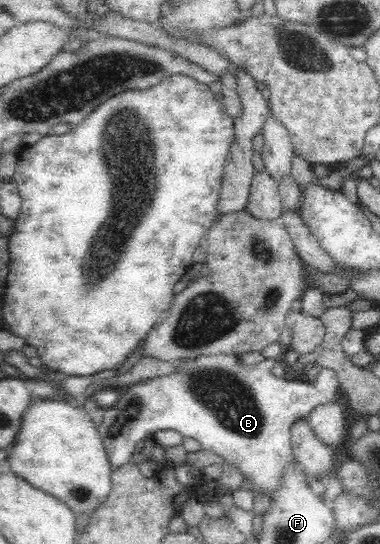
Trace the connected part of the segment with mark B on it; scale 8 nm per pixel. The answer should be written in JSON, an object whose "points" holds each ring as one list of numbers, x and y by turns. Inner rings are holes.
{"points":[[232,351,190,354,189,356,182,356,181,358,176,358,172,361,173,367,169,372,164,372,163,374,155,376,146,376,145,378,136,380,134,383,127,385,125,388,118,390,119,396,117,402,114,403,112,407,104,409,102,423,97,426,97,433,102,438,104,447,106,448,108,457,110,458,110,463,112,463,112,467,117,468,118,466,132,461,132,452,135,451,134,445,137,441,153,436,154,433,157,433,160,430,171,430,178,432,181,436,196,439,196,441,200,442,202,449,214,451,218,453,218,455,225,457,228,463,232,463,236,467,239,467,245,477,250,477,250,479,252,479,252,489,259,489,260,491,266,491,266,493,272,493,281,467,291,458,289,453,292,452,291,434,294,427,298,423,309,422,309,417,312,415,312,411,316,410,316,407,334,407,334,405,339,405,341,403,340,379,338,379,338,374,334,371,334,369,330,367,322,367,320,372,311,381,307,381,302,377,287,381,280,377,276,377,276,375,272,373,274,362,275,359,264,358,264,360,259,363,246,363,246,361,242,359,242,353]]}

